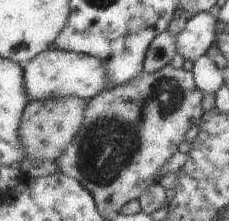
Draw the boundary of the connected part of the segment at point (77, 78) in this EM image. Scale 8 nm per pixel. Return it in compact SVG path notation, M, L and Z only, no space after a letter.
M52 48L31 60L25 67L25 77L31 100L50 100L58 97L75 96L91 101L108 88L112 88L113 78L101 58Z

